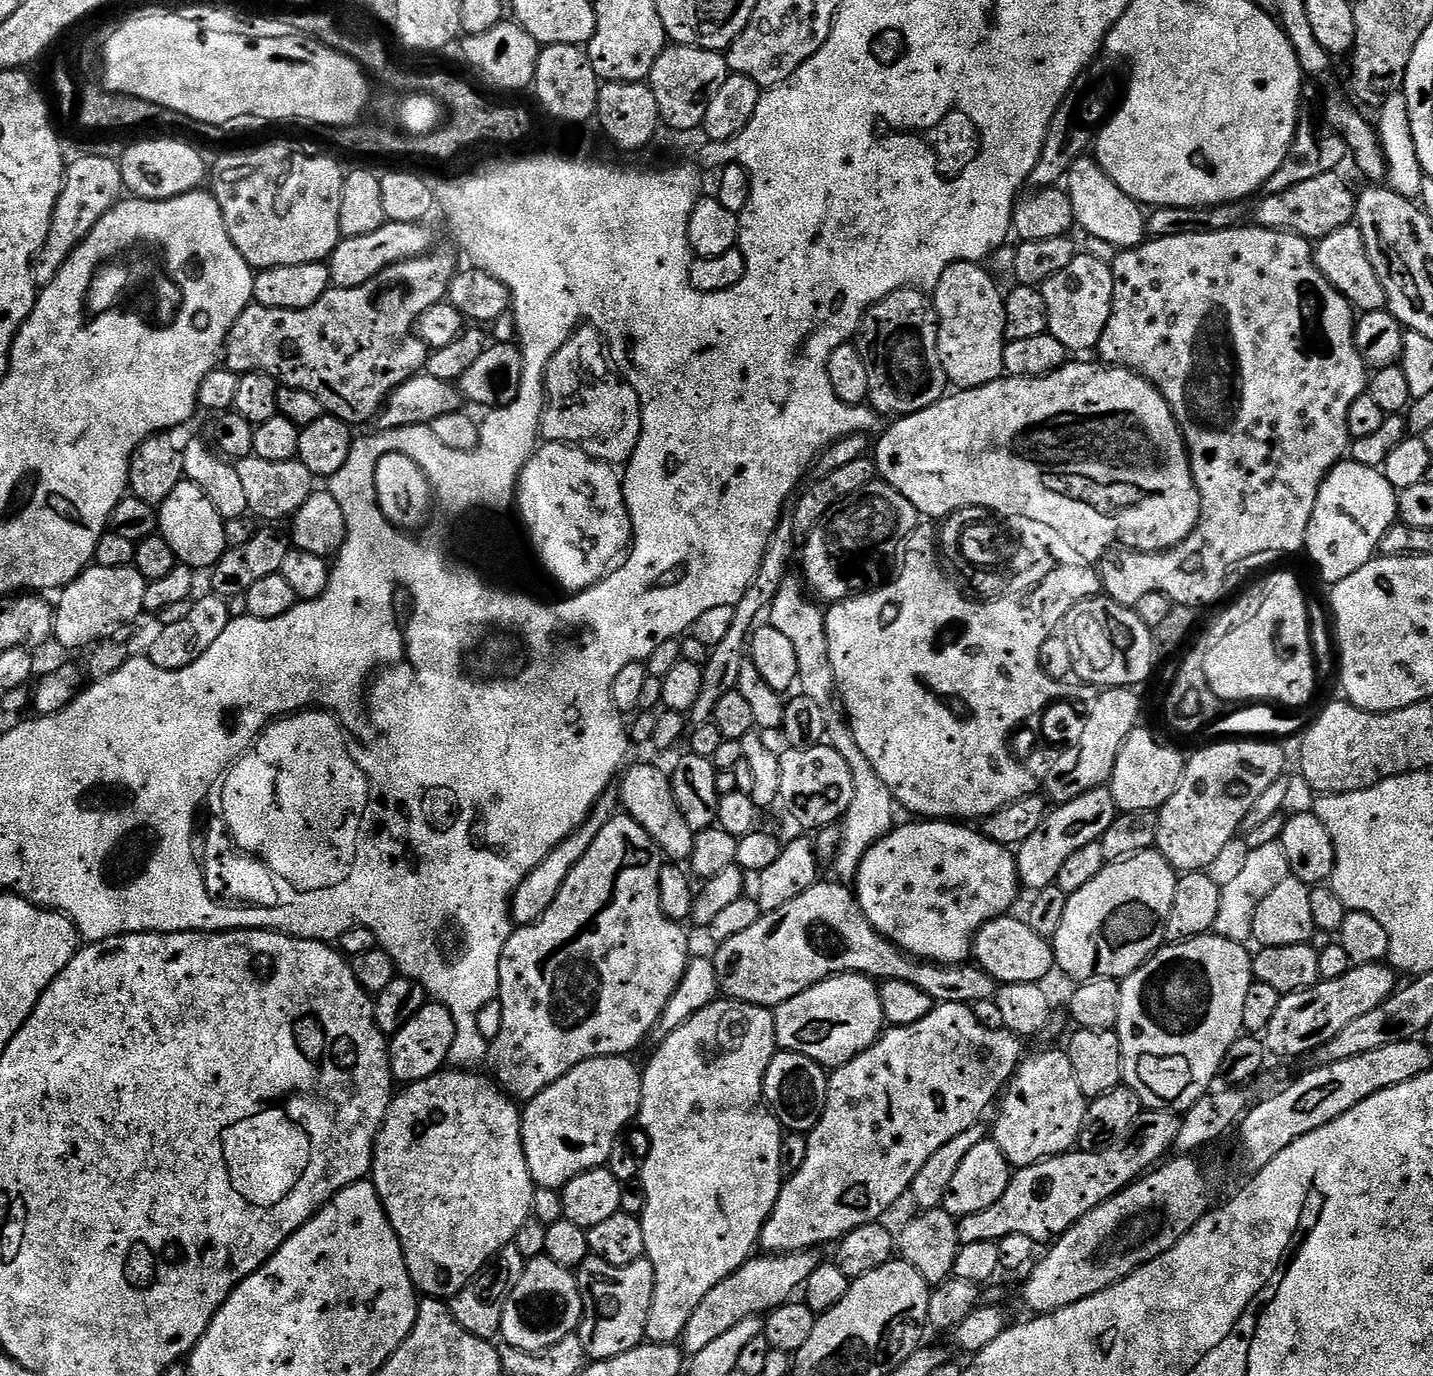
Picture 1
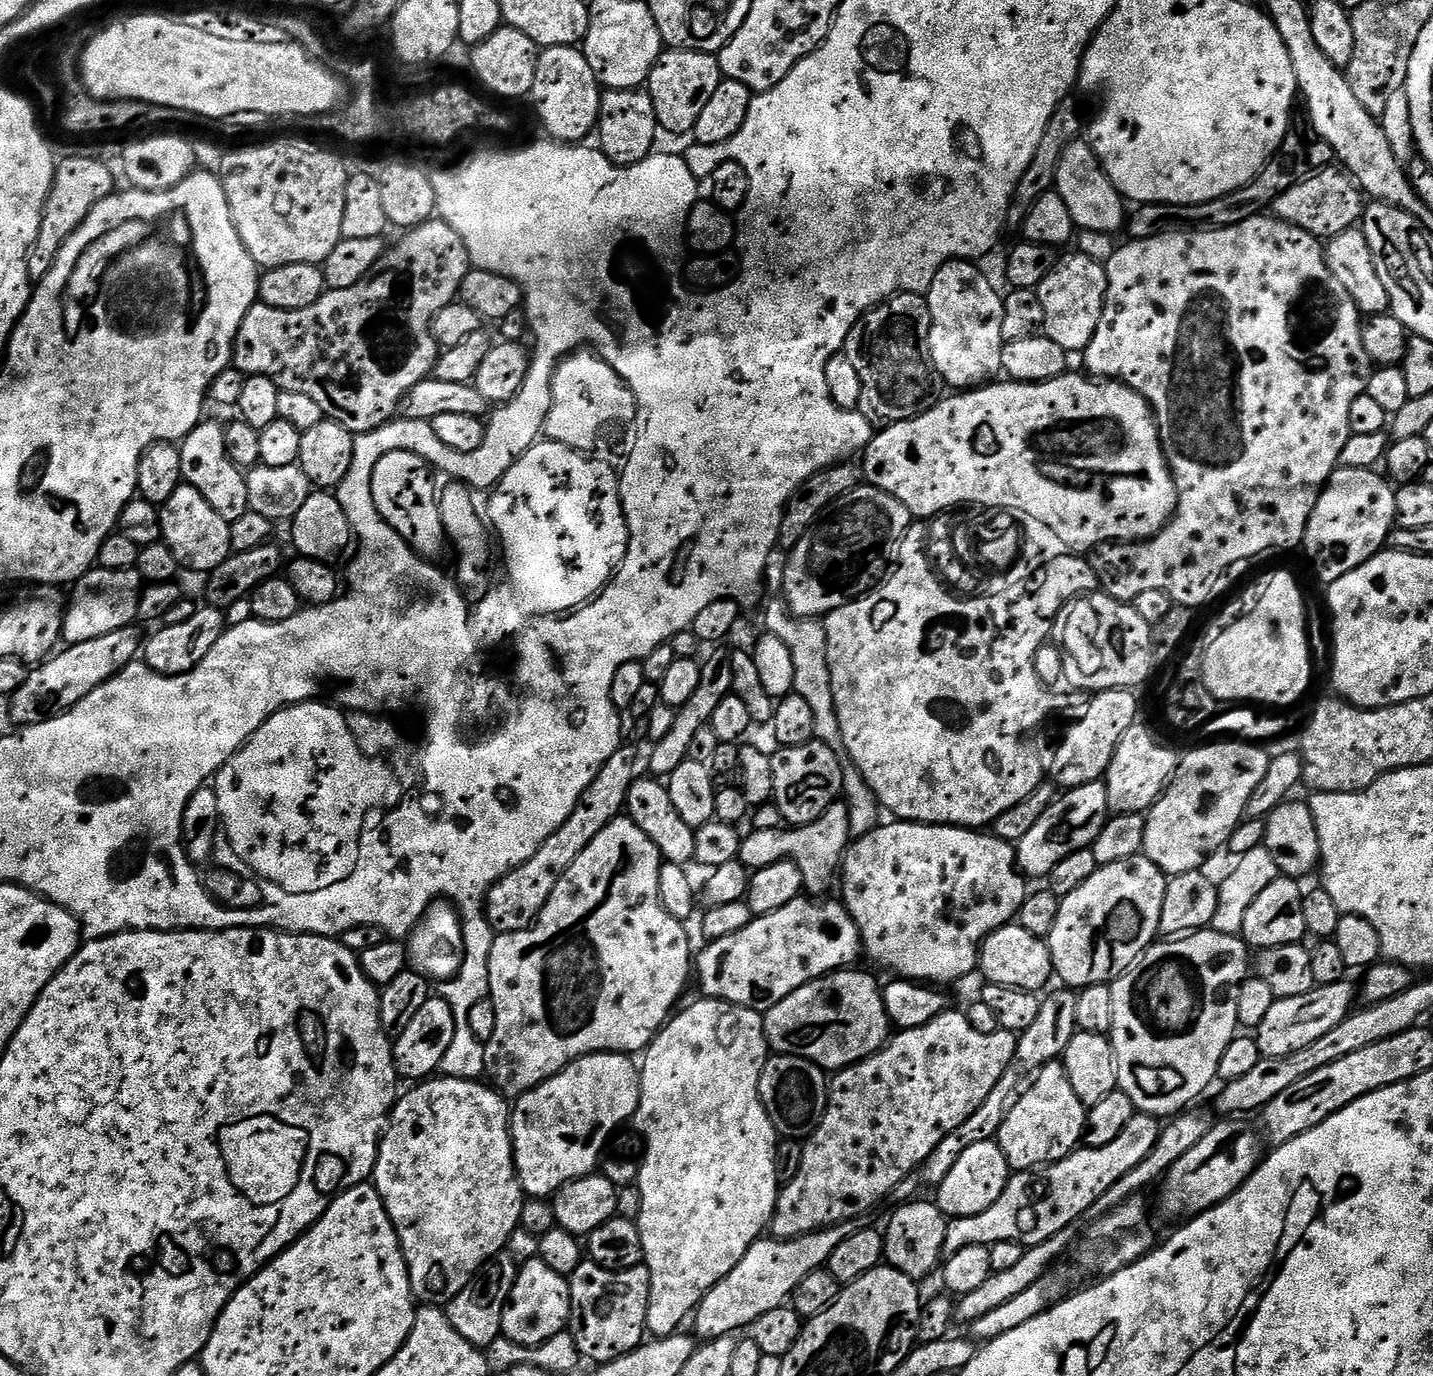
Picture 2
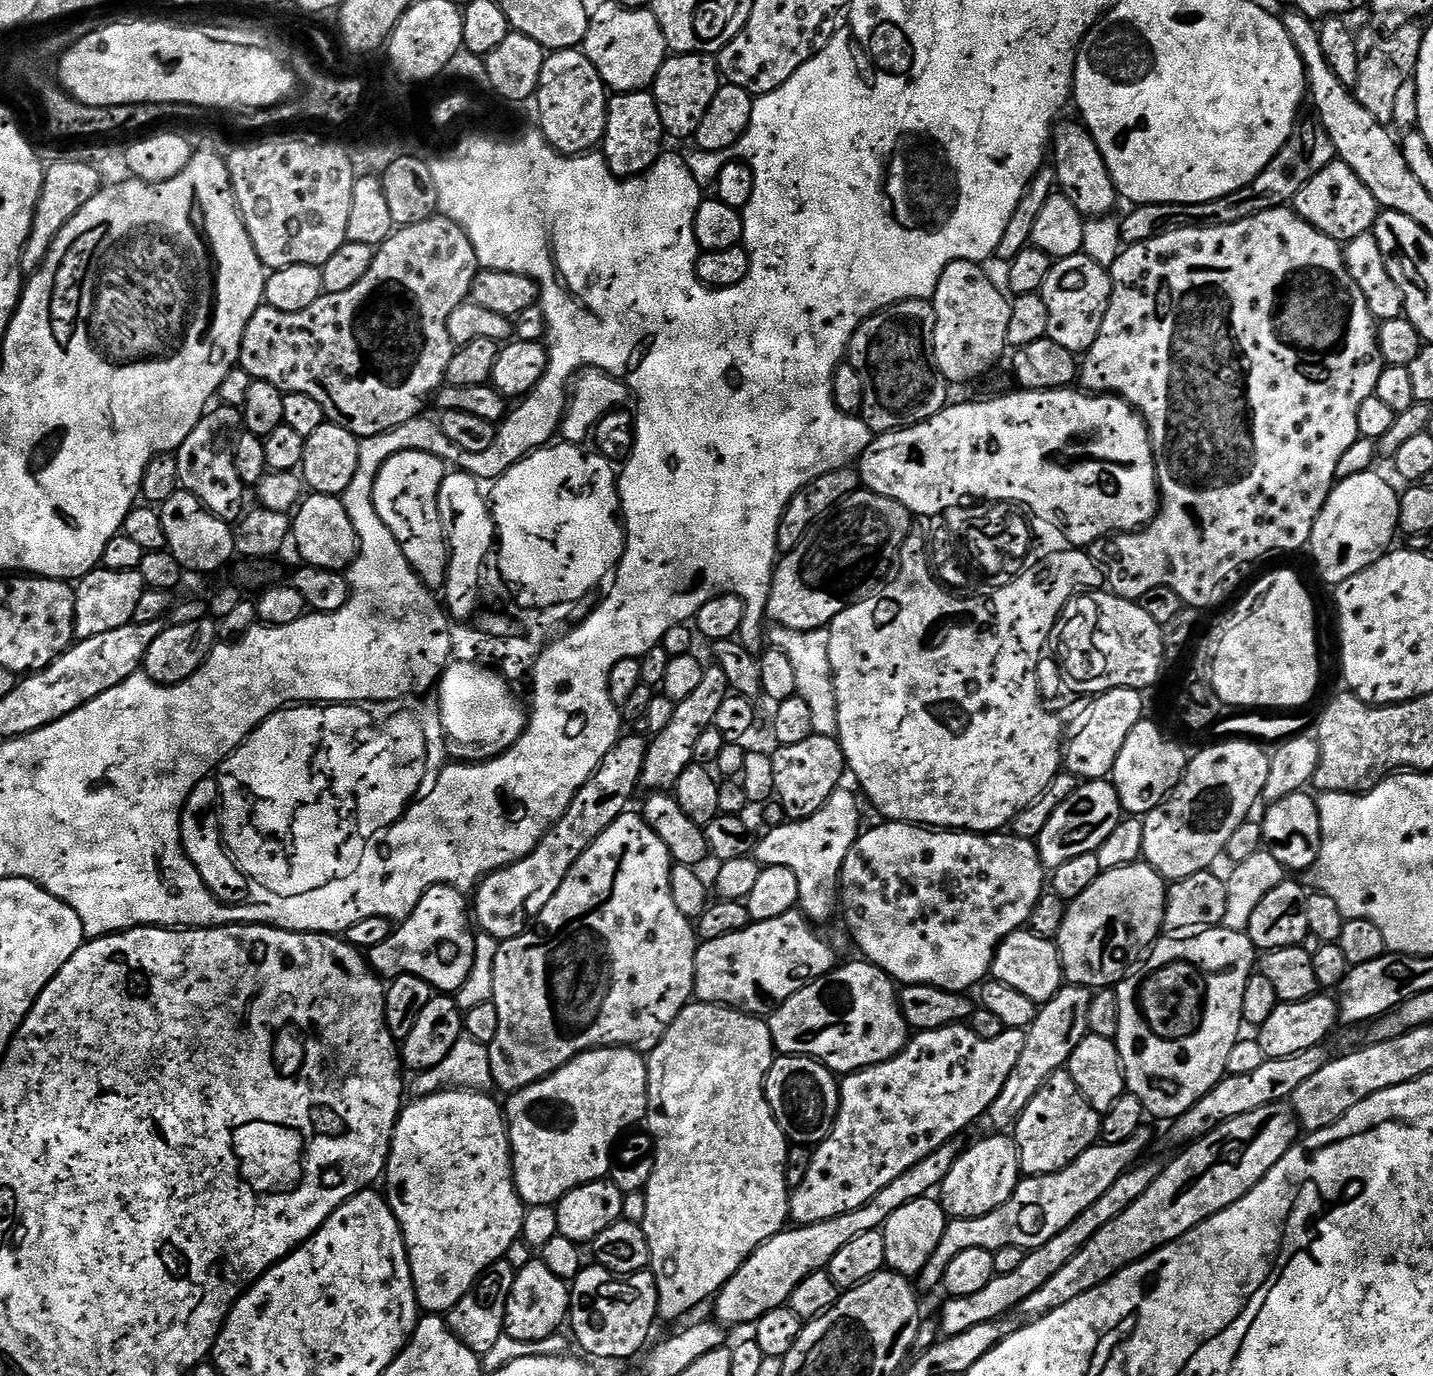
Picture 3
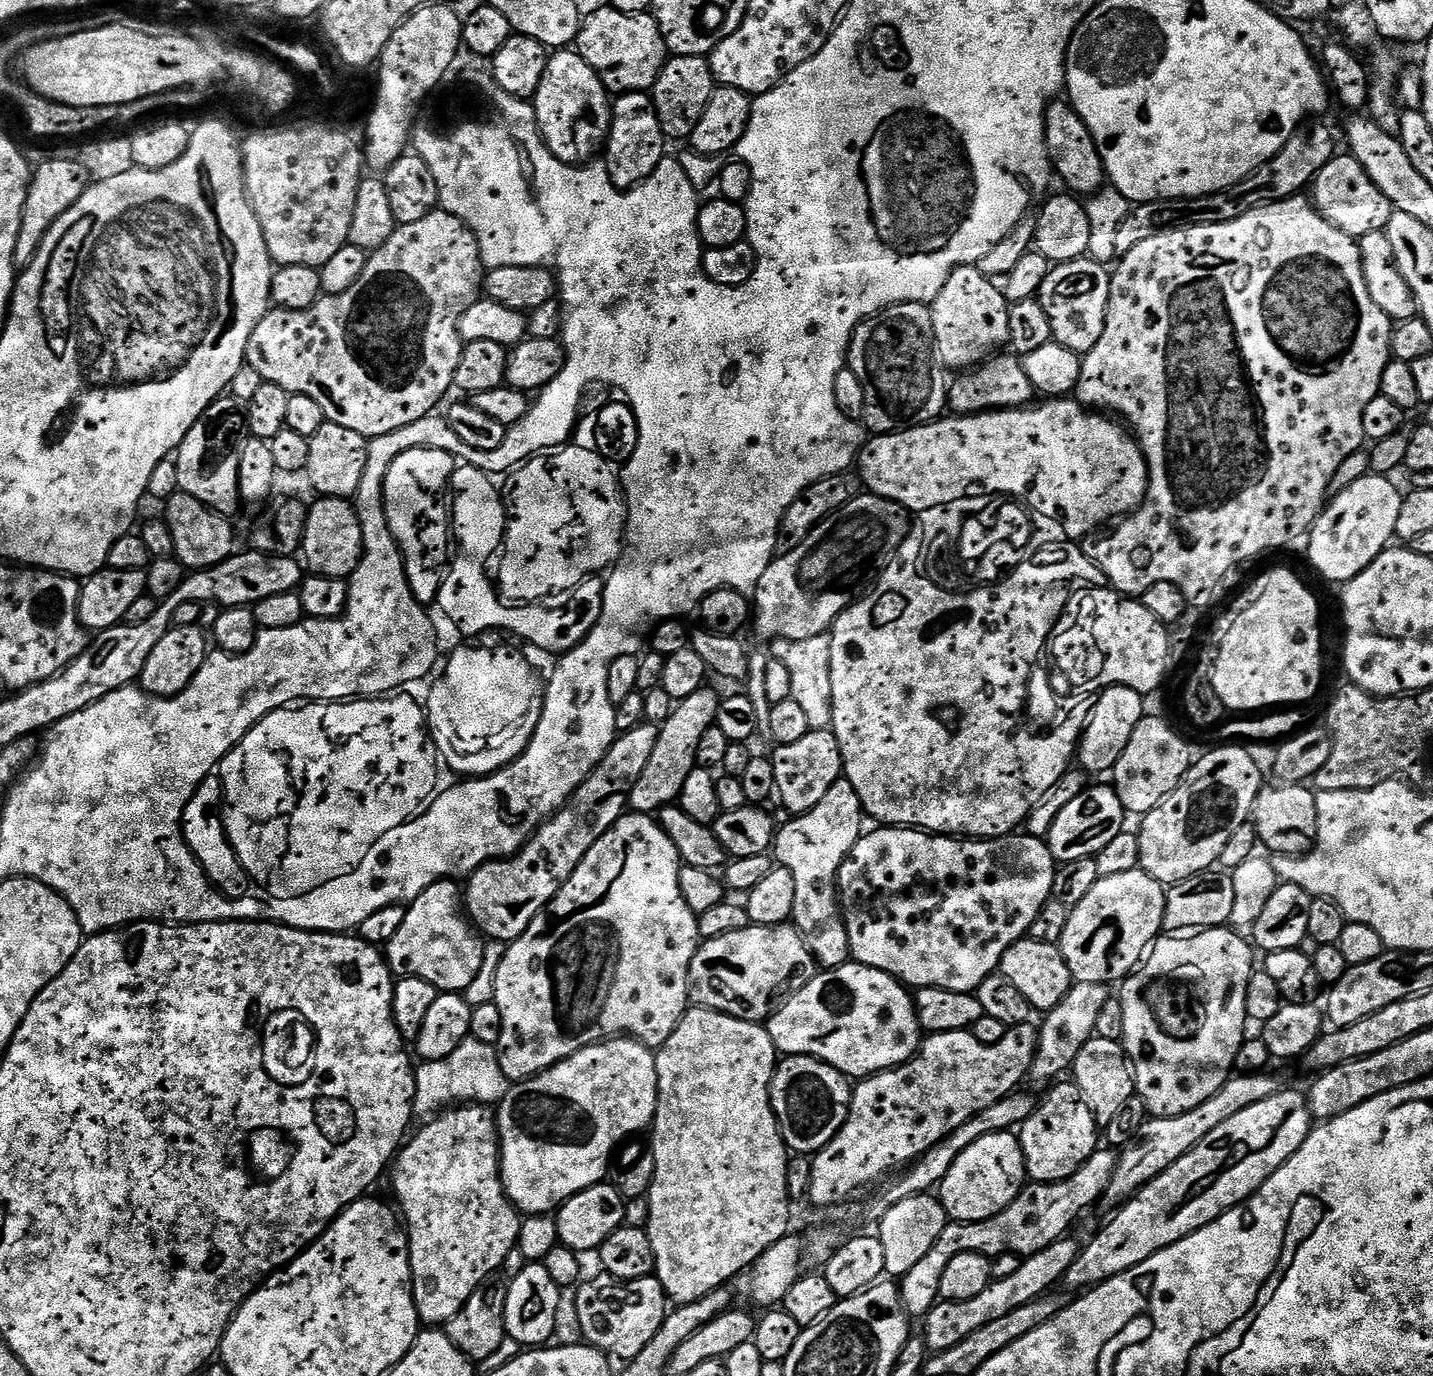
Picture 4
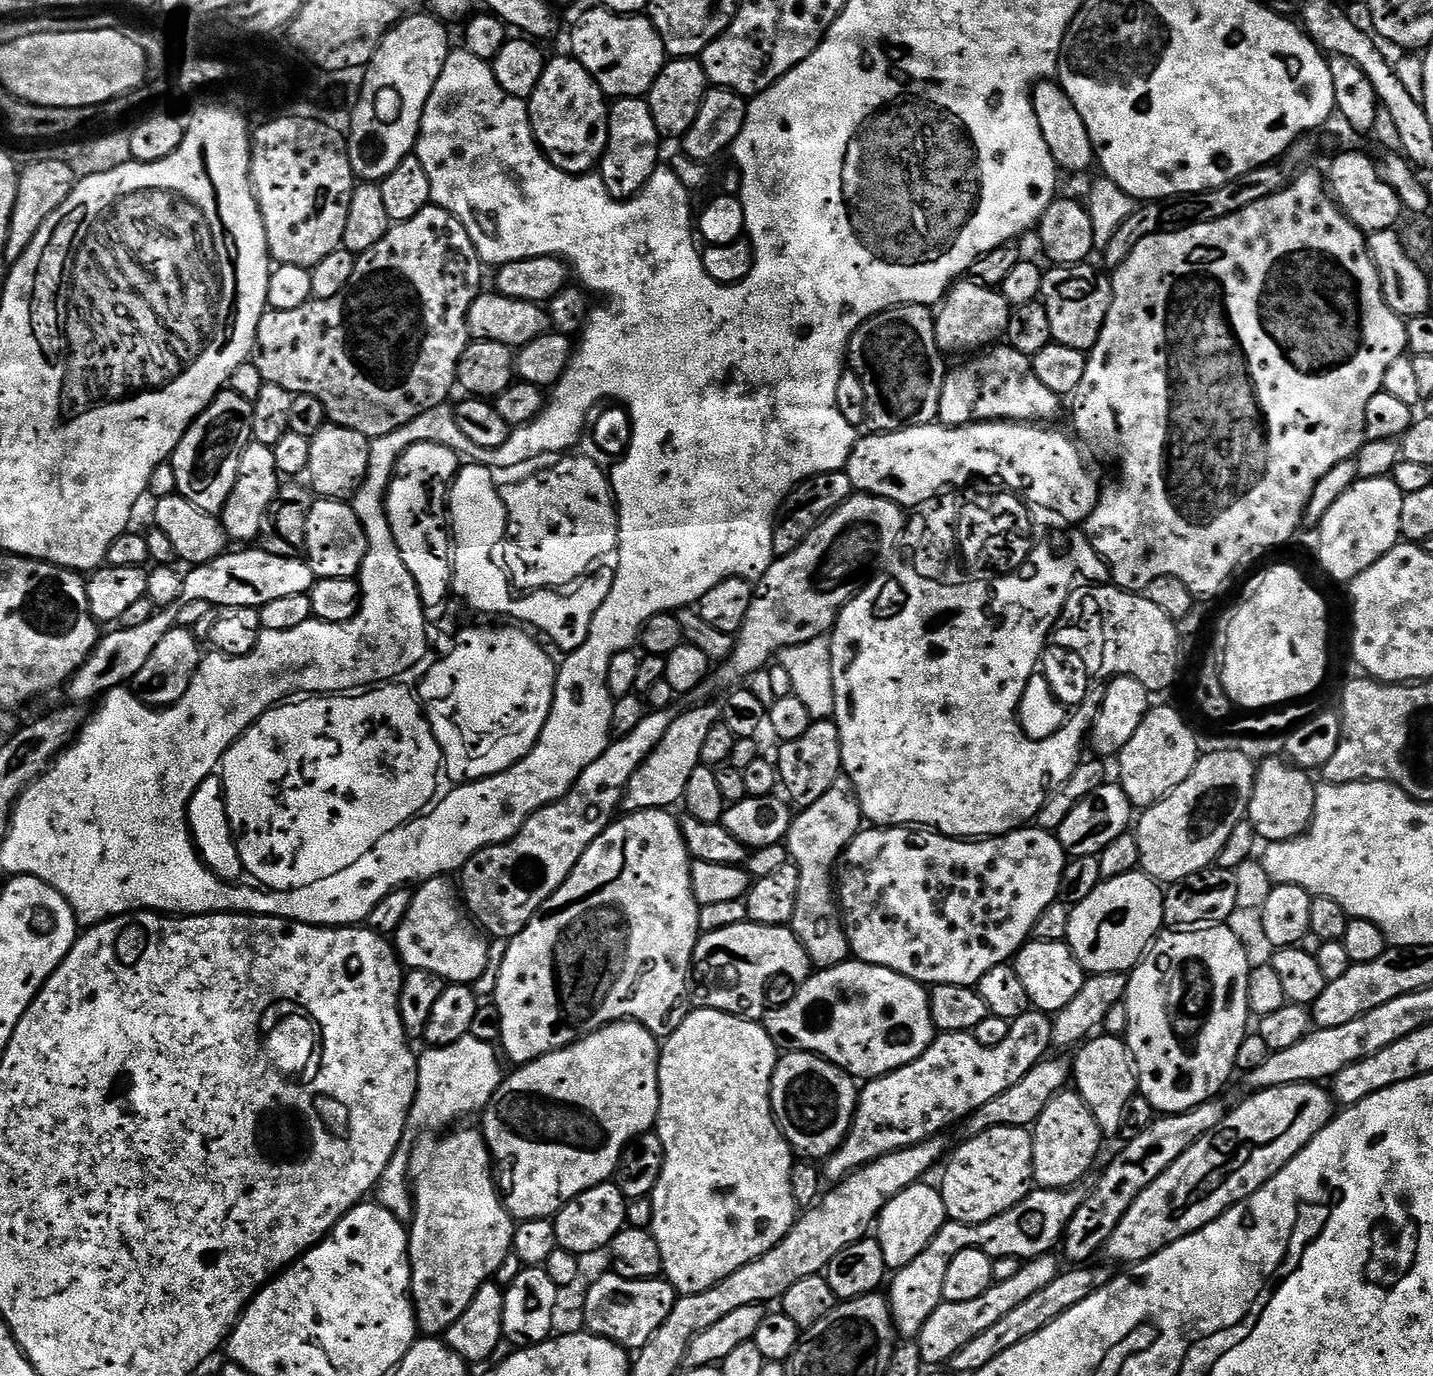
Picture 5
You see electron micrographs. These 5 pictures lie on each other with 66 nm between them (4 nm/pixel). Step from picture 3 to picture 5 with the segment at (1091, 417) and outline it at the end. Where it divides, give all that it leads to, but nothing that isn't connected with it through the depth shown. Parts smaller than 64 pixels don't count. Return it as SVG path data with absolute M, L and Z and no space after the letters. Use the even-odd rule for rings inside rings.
M985 420L955 426L933 422L897 432L861 435L846 471L857 493L881 496L905 510L932 504L937 493L958 488L971 476L1001 480L1008 484L1009 493L1031 494L1032 501L1048 504L1048 514L1055 514L1065 524L1080 526L1096 509L1102 488L1088 473L1076 449L1077 441L1052 427L1056 426L1014 420Z

